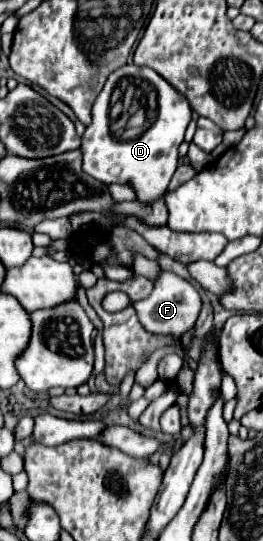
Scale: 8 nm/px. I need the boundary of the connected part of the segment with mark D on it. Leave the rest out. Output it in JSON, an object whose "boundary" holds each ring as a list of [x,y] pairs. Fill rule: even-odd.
{"boundary":[[[126,64],[112,72],[92,106],[92,124],[82,136],[84,172],[104,184],[132,184],[140,202],[164,194],[178,166],[178,146],[192,118],[188,100],[152,68]],[[114,92],[118,98],[114,100]],[[130,92],[142,94],[130,94]],[[144,96],[144,98],[140,98]]]}

